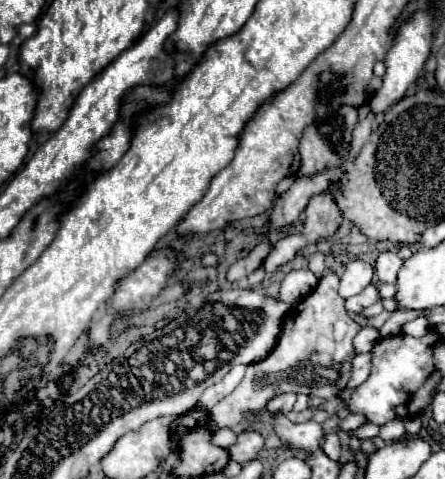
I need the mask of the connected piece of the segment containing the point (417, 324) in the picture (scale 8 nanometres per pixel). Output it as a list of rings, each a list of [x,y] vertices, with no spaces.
[[[419,315],[417,319],[407,321],[407,323],[401,327],[401,331],[403,331],[405,335],[421,337],[421,335],[425,335],[425,333],[429,331],[429,321],[427,321],[427,317],[425,317],[425,315]]]

